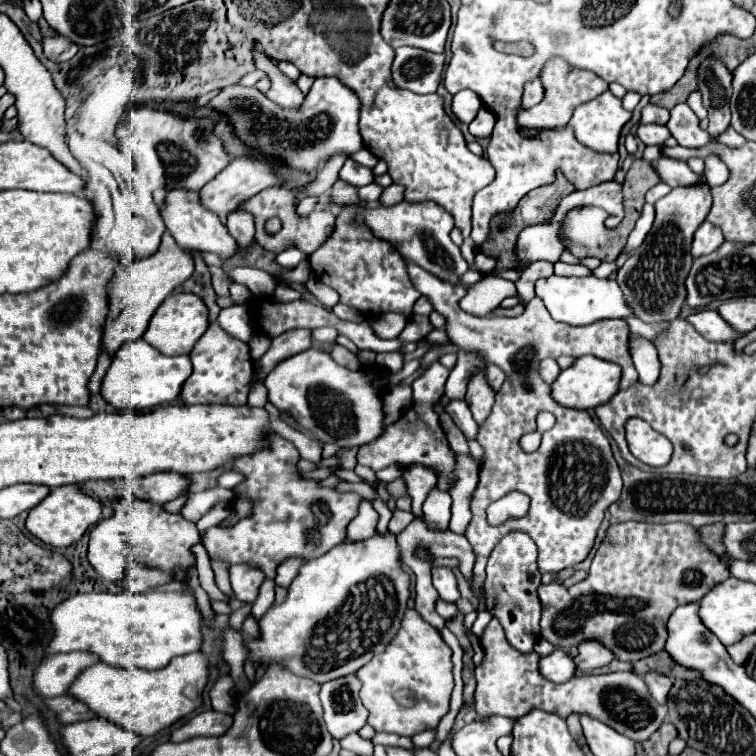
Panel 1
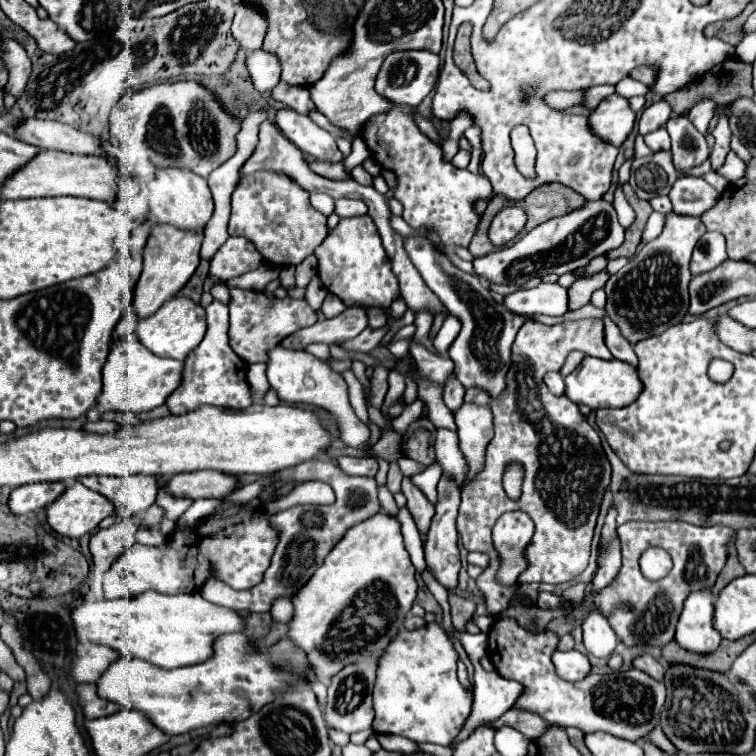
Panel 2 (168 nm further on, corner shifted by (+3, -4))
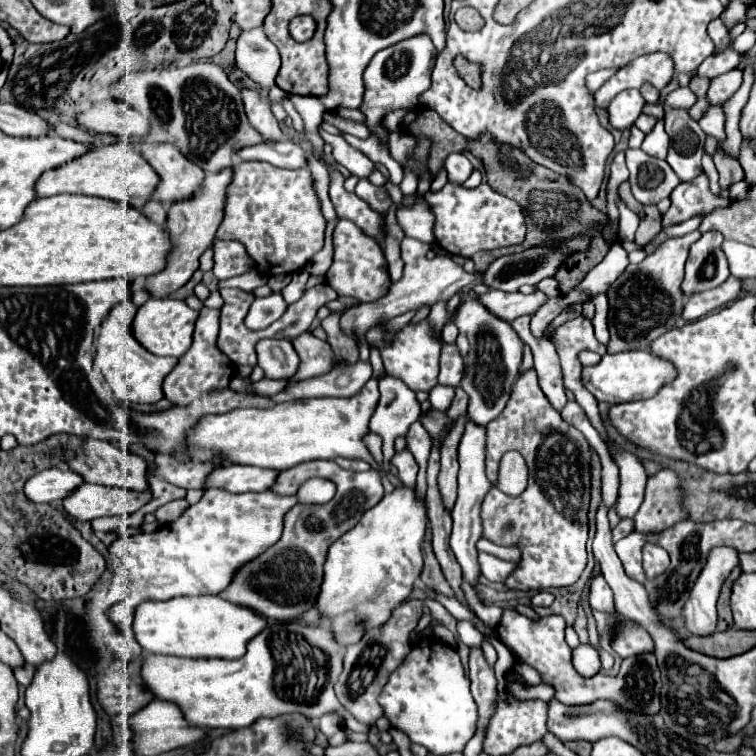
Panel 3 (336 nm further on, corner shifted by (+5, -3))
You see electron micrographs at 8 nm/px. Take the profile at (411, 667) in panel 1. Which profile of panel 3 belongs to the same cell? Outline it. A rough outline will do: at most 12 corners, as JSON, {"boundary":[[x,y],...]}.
{"boundary":[[420,637],[380,695],[434,755],[462,751],[476,703],[454,647]]}

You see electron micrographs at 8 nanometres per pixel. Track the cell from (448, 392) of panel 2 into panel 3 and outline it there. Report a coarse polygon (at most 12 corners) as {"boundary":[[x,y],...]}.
{"boundary":[[444,345],[438,383],[458,387],[464,363],[456,345]]}

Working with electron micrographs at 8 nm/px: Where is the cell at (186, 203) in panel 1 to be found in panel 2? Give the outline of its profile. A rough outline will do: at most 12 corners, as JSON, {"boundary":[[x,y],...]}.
{"boundary":[[162,168],[148,184],[160,224],[202,232],[214,212],[206,178]]}

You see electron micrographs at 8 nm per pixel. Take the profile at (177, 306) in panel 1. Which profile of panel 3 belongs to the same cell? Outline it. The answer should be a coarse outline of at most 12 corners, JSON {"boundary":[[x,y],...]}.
{"boundary":[[148,299],[132,331],[154,355],[182,357],[198,311]]}

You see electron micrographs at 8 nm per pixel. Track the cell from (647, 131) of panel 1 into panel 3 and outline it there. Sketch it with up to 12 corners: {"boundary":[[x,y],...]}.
{"boundary":[[658,119],[646,135],[642,151],[666,159],[668,135],[664,119]]}

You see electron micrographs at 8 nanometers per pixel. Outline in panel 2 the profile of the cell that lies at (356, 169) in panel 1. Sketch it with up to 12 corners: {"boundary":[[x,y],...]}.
{"boundary":[[308,160],[312,172],[330,178],[342,180],[348,178],[342,162],[328,164]]}

